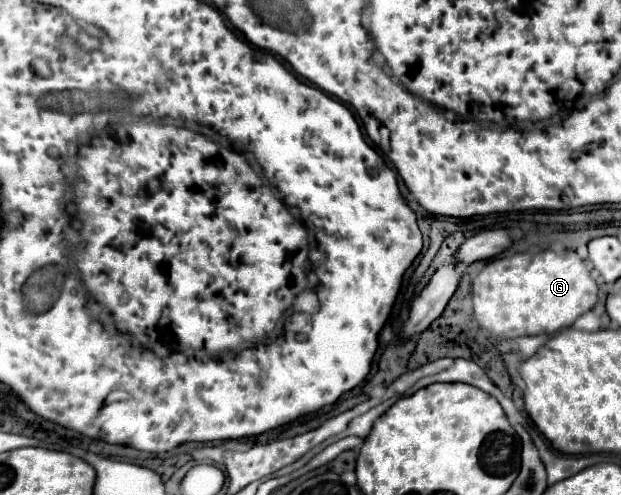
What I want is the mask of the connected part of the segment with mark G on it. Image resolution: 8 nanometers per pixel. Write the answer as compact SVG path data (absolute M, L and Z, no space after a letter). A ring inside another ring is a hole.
M540 251L540 253L514 253L510 257L502 257L502 259L496 259L496 261L490 261L472 281L472 309L474 309L474 319L478 321L478 325L482 329L488 329L492 335L496 337L506 337L506 339L514 339L514 337L524 337L524 335L542 335L542 333L554 333L556 329L560 327L570 327L576 317L580 317L582 313L590 311L598 299L598 285L596 281L590 277L590 271L586 269L584 261L580 261L578 253L576 251L564 251L564 253L554 253L554 251Z

